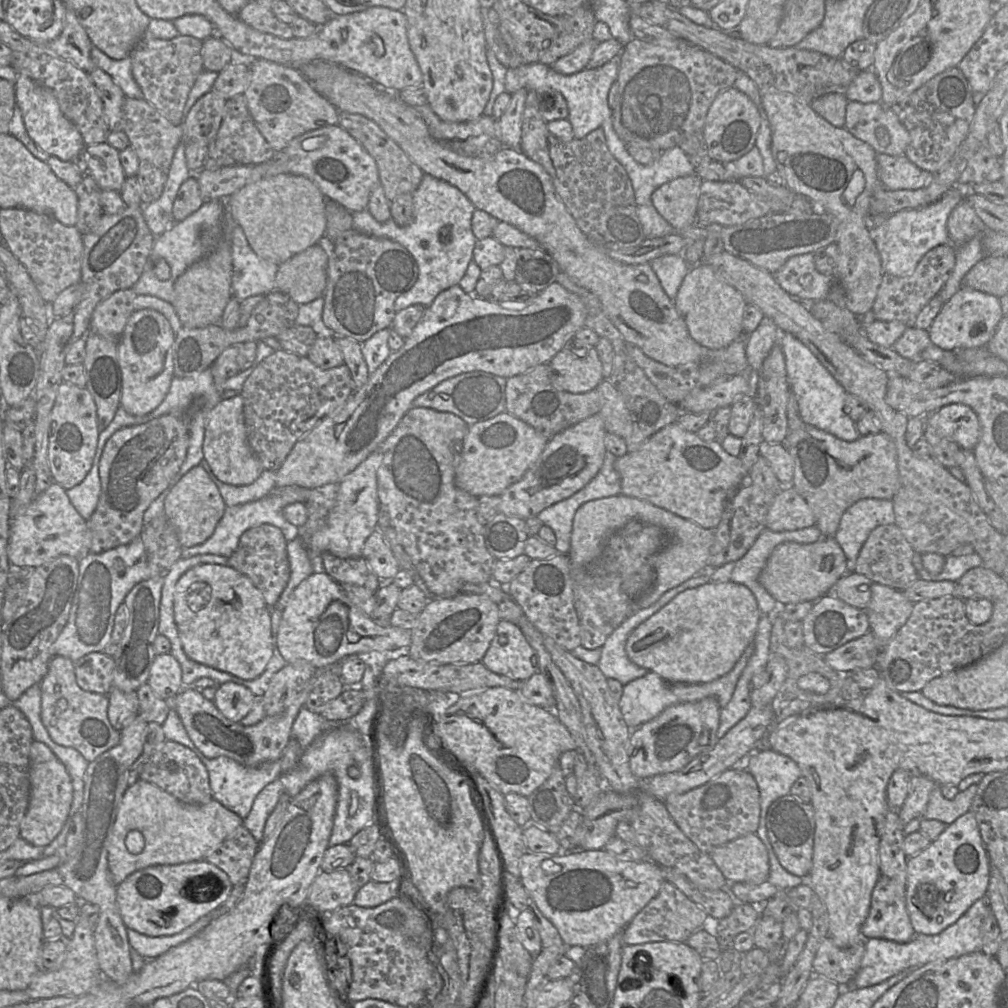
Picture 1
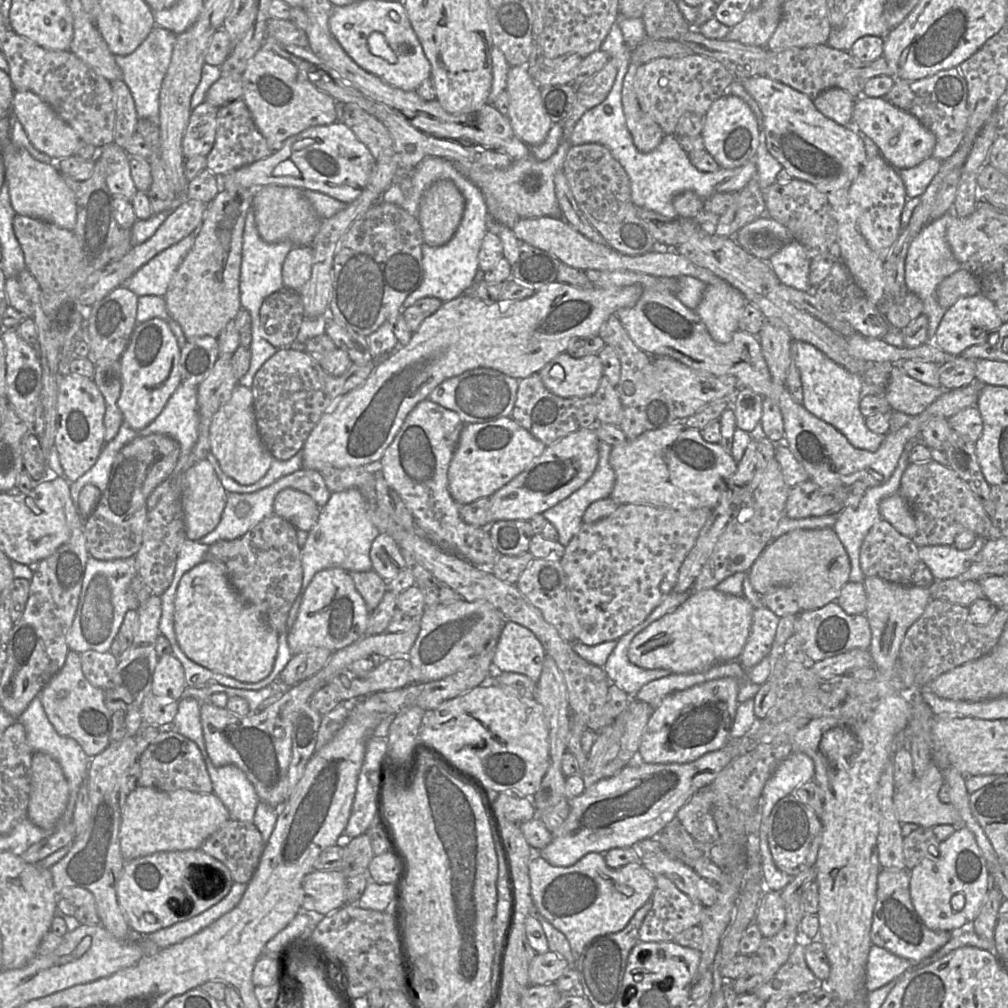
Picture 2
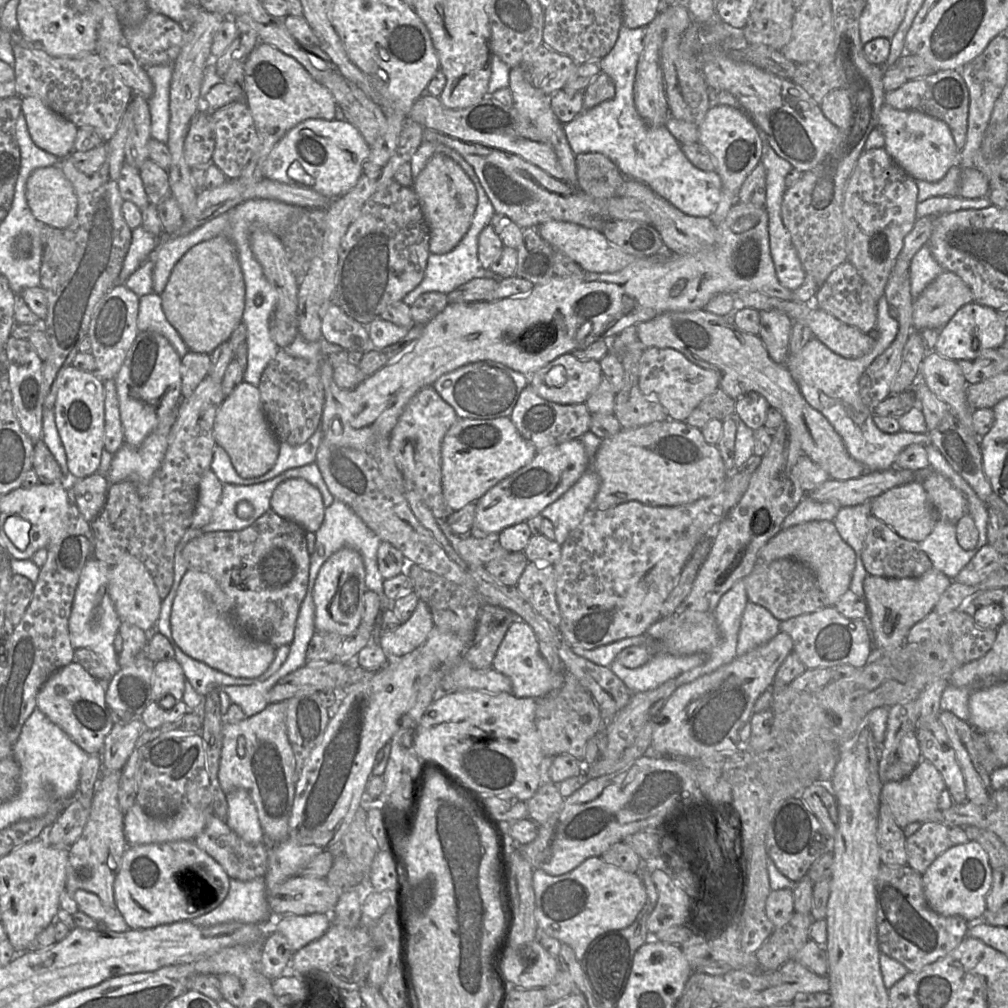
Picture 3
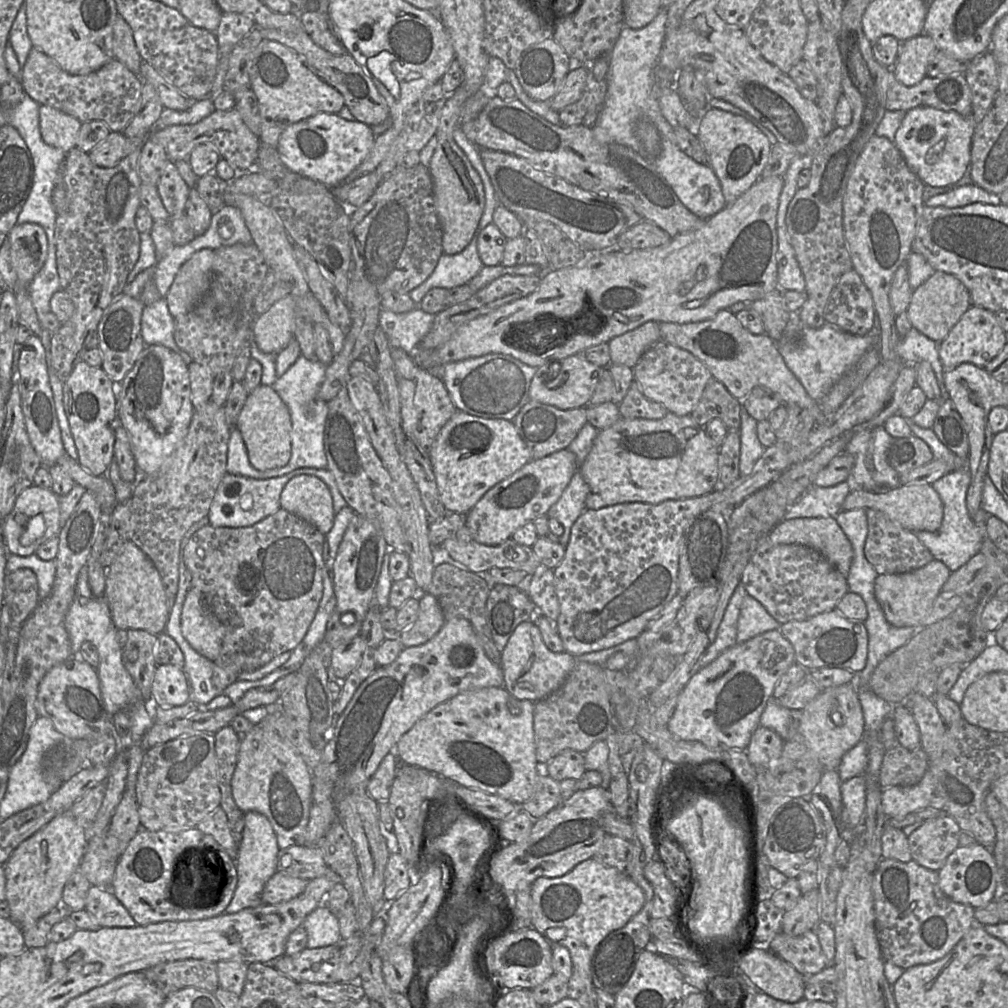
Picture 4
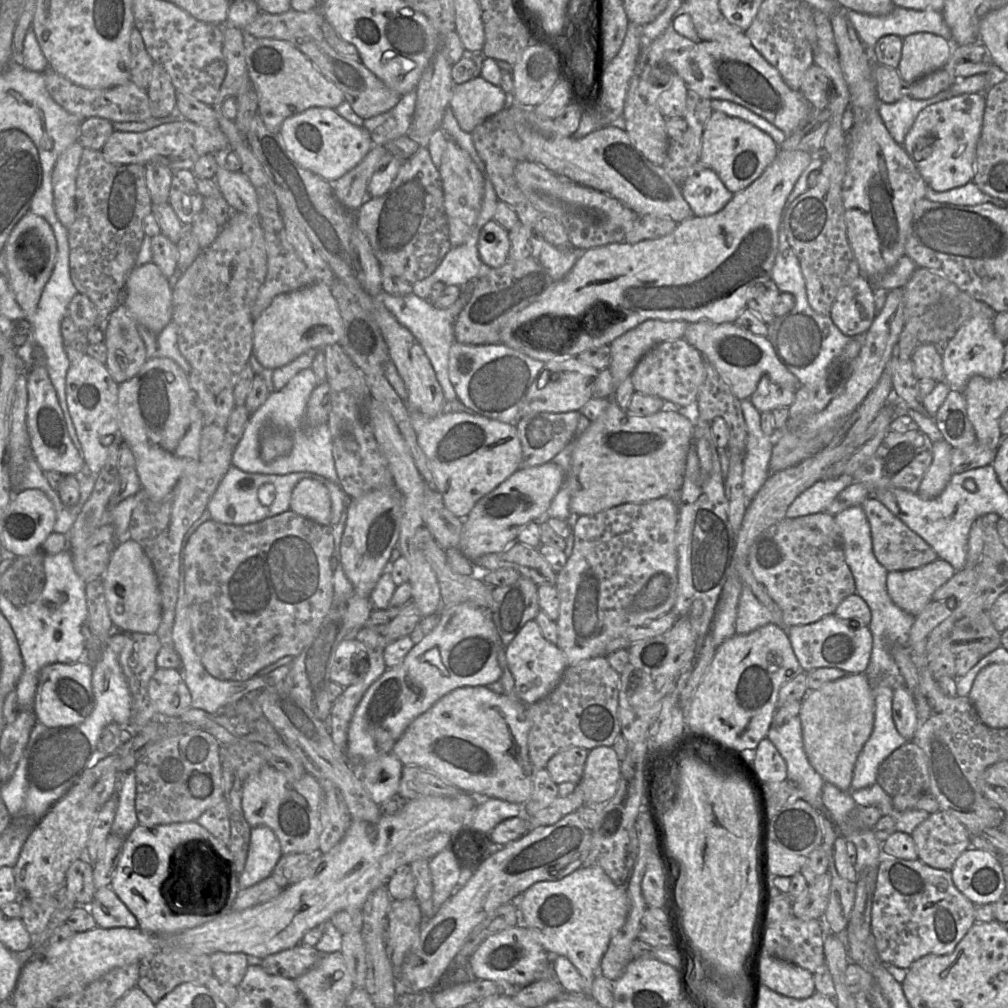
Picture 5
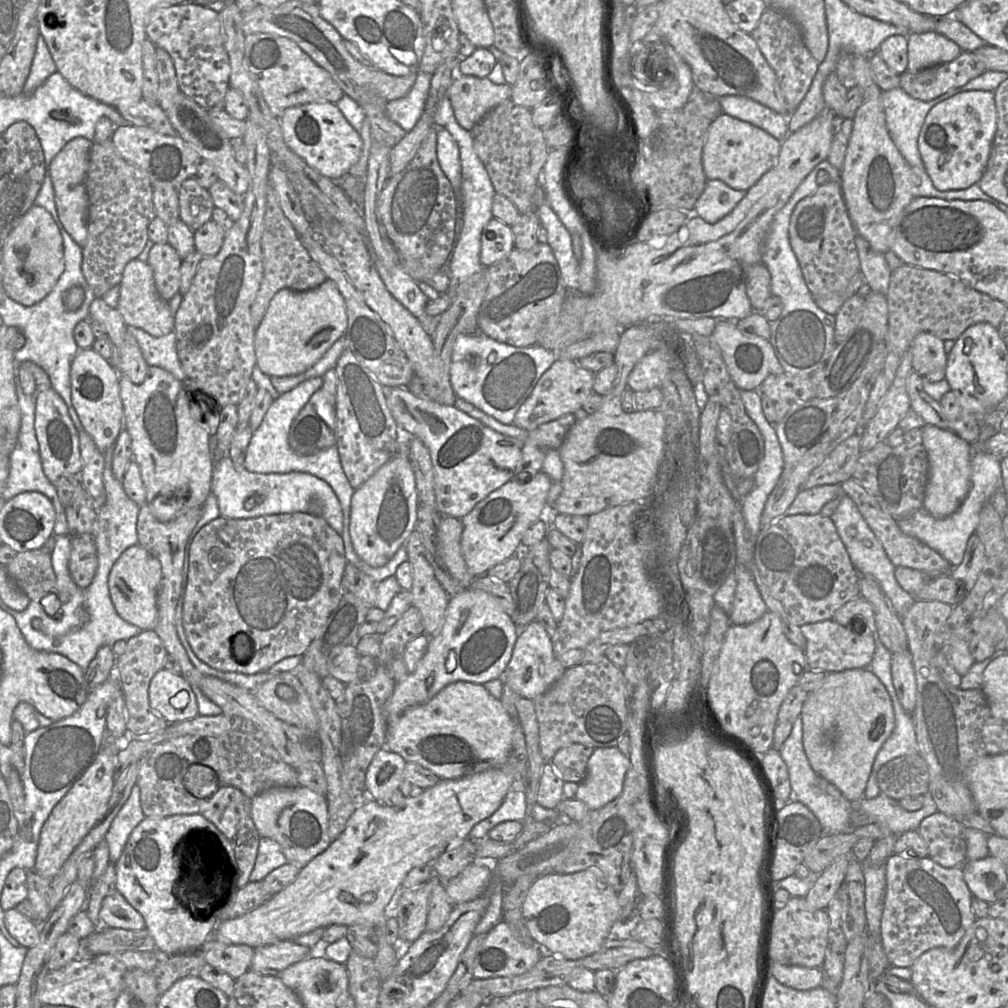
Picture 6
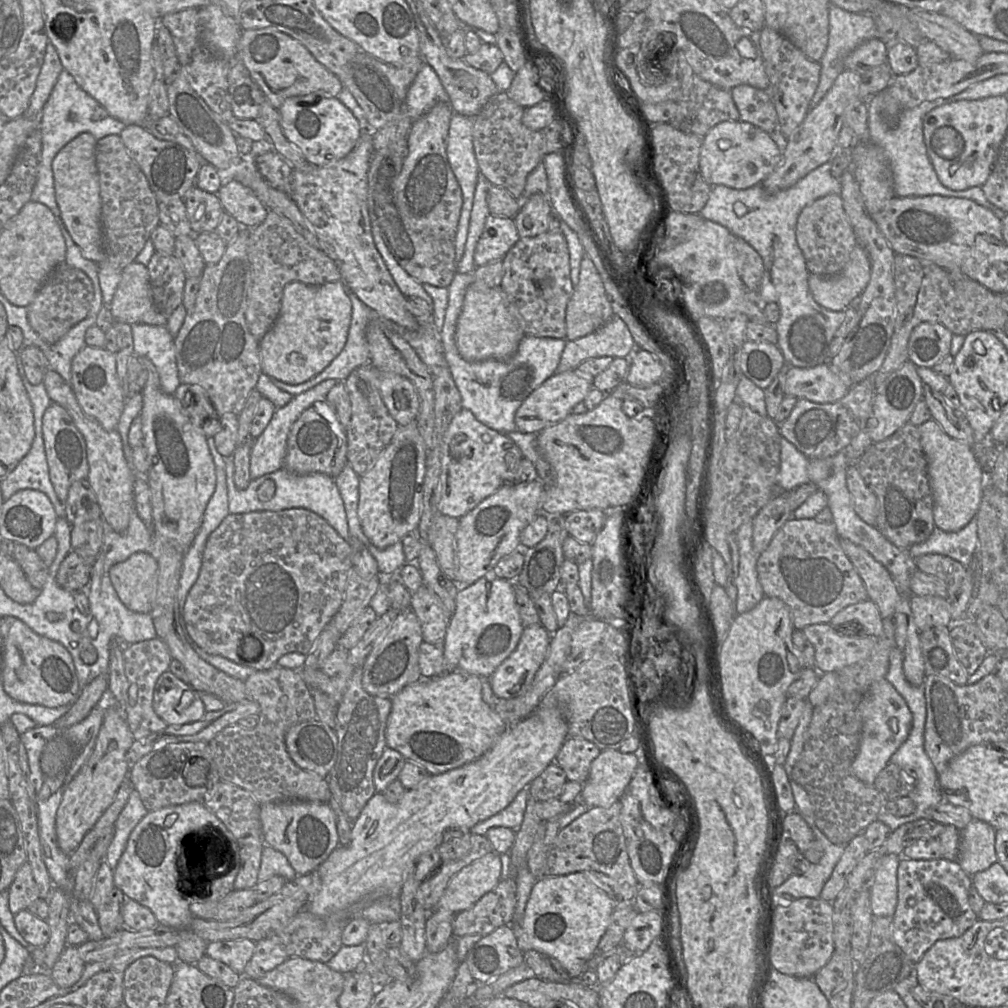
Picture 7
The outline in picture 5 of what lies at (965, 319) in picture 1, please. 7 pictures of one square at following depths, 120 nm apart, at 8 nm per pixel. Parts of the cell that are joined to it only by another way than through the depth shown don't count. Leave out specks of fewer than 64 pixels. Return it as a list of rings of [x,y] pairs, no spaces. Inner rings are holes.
[[[974,316],[959,328],[943,349],[944,380],[950,389],[962,393],[973,376],[999,378],[1004,352],[1005,342],[995,334],[993,320],[987,316]]]

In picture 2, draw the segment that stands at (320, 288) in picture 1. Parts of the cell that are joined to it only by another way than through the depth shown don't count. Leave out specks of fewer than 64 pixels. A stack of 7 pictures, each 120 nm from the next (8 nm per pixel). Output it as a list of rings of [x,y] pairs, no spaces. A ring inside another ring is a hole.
[[[294,246],[283,263],[284,287],[301,293],[311,277],[313,259],[312,246]]]

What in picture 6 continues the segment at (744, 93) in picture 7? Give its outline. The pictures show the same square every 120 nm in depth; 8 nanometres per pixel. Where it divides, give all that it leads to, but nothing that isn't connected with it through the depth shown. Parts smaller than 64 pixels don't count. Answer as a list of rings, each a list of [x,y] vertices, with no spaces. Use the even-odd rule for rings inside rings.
[[[724,95],[717,98],[723,113],[753,124],[779,141],[782,141],[788,135],[787,123],[789,115],[775,112],[769,107],[745,96]]]

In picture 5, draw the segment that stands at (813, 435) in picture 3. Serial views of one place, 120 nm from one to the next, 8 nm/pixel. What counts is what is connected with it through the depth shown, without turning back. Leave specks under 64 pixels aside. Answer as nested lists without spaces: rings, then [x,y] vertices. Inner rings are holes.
[[[699,321],[689,323],[683,338],[715,367],[740,401],[750,398],[763,376],[767,376],[773,383],[783,387],[797,390],[802,386],[798,378],[779,360],[767,337],[753,334],[735,322],[715,324],[711,321]]]

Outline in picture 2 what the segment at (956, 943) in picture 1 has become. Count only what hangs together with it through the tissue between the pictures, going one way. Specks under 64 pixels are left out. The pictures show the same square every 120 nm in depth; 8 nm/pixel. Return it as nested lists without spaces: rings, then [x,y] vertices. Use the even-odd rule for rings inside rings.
[[[872,944],[866,964],[865,991],[871,992],[887,985],[902,976],[912,965],[911,961]]]

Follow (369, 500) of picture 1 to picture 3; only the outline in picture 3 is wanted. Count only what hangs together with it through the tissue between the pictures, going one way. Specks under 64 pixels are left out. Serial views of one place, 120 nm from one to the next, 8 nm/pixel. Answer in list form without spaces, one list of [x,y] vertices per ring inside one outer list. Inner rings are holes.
[[[335,499],[333,503],[325,508],[324,519],[320,528],[315,532],[315,547],[310,554],[308,590],[313,590],[316,577],[320,568],[336,551],[342,548],[351,548],[357,551],[365,567],[365,584],[367,590],[377,593],[381,598],[381,614],[386,608],[391,608],[391,603],[385,599],[383,589],[383,577],[377,565],[377,550],[380,544],[379,537],[351,510],[344,502]]]

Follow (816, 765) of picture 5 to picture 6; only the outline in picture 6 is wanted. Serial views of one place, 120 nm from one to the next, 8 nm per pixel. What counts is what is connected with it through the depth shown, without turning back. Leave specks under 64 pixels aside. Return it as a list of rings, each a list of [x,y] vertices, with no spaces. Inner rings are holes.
[[[870,669],[828,673],[821,686],[809,693],[800,718],[803,749],[813,771],[833,784],[848,801],[863,798],[875,757],[895,728],[892,701],[882,682]]]

